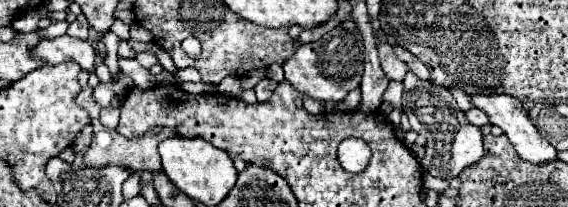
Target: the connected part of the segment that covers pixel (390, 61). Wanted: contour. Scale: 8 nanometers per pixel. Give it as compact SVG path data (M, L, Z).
M382 43L382 45L378 47L378 55L380 55L380 63L382 63L382 69L384 69L384 73L388 75L388 79L402 81L404 75L408 73L408 65L402 63L402 61L396 57L392 45L390 45L390 43Z

